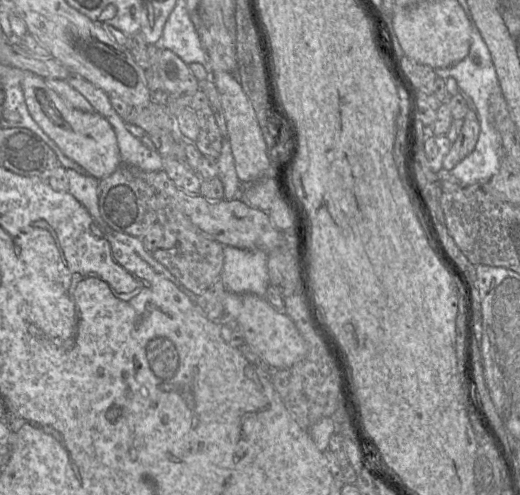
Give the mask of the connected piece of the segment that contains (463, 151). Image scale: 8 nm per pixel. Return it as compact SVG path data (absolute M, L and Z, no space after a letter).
M473 108L469 109L463 119L463 125L457 139L444 157L442 168L450 171L474 150L480 133L480 125Z

